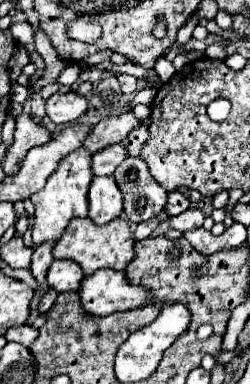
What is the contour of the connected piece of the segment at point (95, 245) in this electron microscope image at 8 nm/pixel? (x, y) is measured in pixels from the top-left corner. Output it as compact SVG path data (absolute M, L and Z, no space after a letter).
M85 217L85 219L73 219L67 225L63 237L57 241L53 249L53 255L55 259L71 259L81 265L85 275L93 275L97 269L103 269L103 267L125 271L129 261L133 261L135 257L133 245L135 245L135 239L133 239L133 233L129 231L127 219L117 217L107 225L95 225L89 217Z

